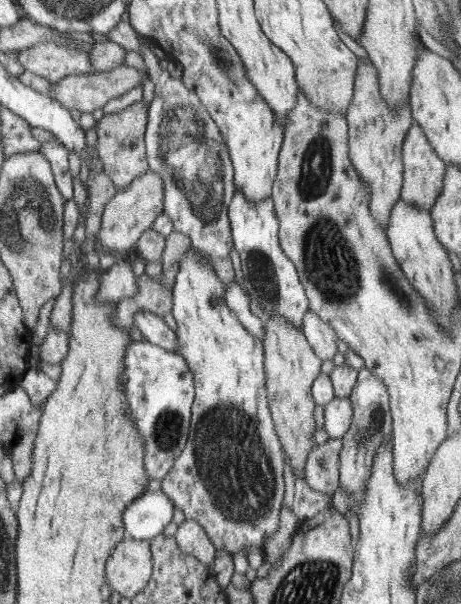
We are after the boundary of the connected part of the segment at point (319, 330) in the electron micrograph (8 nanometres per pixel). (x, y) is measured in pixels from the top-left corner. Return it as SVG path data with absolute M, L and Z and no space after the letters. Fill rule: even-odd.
M308 309L302 321L302 332L305 333L310 347L325 361L333 359L337 353L337 341L339 341L334 326L323 321L319 315Z

